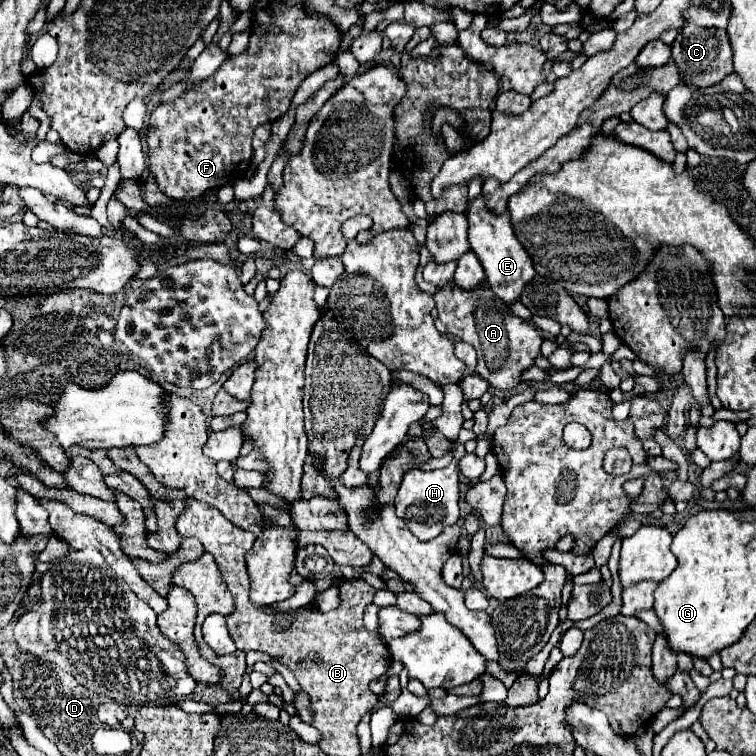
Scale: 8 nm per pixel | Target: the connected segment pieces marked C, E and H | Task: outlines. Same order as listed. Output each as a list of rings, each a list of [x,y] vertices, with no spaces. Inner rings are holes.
[[[687,23],[683,31],[677,35],[673,49],[673,61],[681,71],[681,79],[687,85],[695,87],[709,87],[719,83],[723,77],[733,73],[733,49],[727,37],[725,29],[709,29],[709,27],[697,27],[693,23]]]
[[[475,197],[467,207],[467,219],[469,219],[469,245],[477,253],[485,269],[487,283],[491,285],[493,293],[499,299],[503,299],[505,303],[515,303],[521,295],[521,289],[533,279],[535,269],[525,247],[521,247],[521,243],[515,237],[513,225],[509,223],[509,213],[505,211],[505,215],[493,215],[493,211],[485,207],[485,199]]]
[[[451,461],[445,469],[435,471],[407,471],[399,485],[395,497],[395,509],[407,527],[419,541],[429,541],[437,537],[445,527],[457,523],[459,519],[459,467],[457,461]]]

